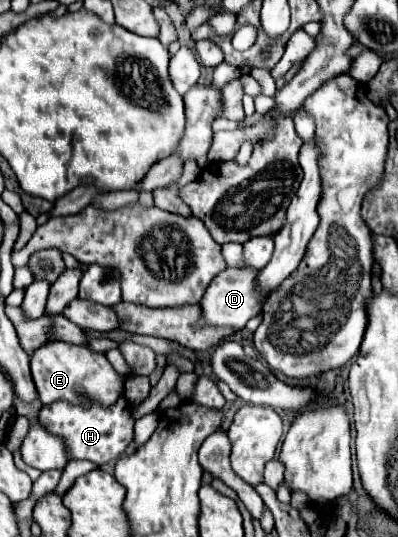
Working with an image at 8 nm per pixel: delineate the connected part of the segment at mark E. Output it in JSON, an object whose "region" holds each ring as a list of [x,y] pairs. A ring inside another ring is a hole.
{"region":[[[51,341],[39,347],[31,355],[31,373],[37,387],[37,395],[43,405],[49,405],[55,401],[75,403],[75,397],[91,397],[97,403],[103,403],[103,407],[111,407],[123,395],[123,379],[111,367],[107,357],[83,345]]]}

